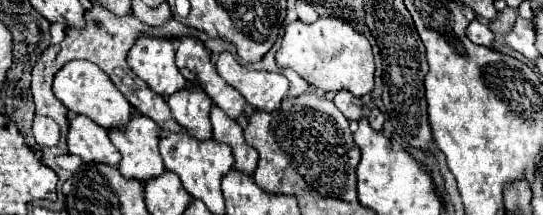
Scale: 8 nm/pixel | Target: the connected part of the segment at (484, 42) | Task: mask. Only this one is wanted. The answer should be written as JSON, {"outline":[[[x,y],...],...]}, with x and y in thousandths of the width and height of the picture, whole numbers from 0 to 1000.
{"outline":[[[873,93],[873,102],[866,102],[866,121],[862,121],[862,177],[866,177],[873,205],[884,205],[884,214],[906,223],[910,149],[899,130],[895,102],[888,112],[884,93]]]}

